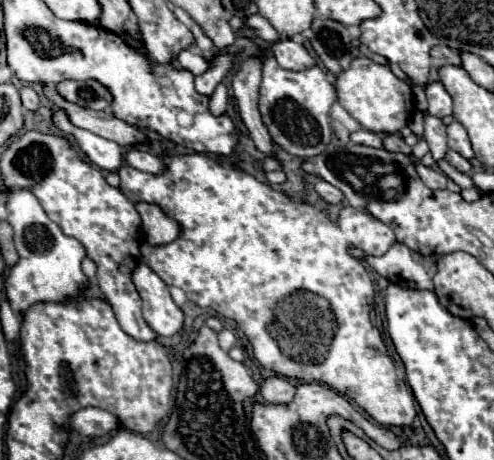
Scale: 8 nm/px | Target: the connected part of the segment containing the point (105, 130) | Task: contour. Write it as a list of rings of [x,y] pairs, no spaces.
[[[45,86],[45,94],[59,108],[67,110],[71,122],[75,126],[79,126],[79,128],[85,128],[85,130],[89,130],[89,132],[93,132],[93,134],[97,134],[101,138],[113,140],[123,148],[133,148],[137,144],[147,142],[147,138],[145,138],[145,134],[141,130],[137,130],[135,126],[115,118],[107,110],[95,112],[95,110],[87,110],[87,108],[81,108],[81,106],[71,106],[69,102],[63,102],[63,98],[59,98],[59,94],[55,94],[55,90],[49,88],[49,86]]]

